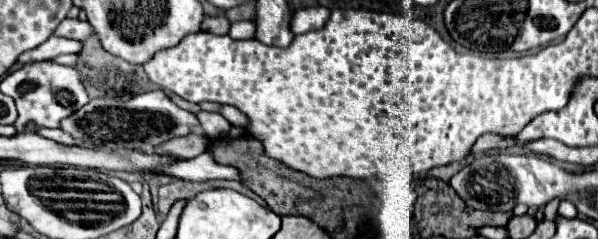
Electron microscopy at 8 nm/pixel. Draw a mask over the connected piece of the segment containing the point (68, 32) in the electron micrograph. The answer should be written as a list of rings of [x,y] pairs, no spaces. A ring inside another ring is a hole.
[[[65,19],[65,21],[61,21],[61,25],[55,29],[55,35],[57,35],[57,37],[75,39],[75,41],[85,41],[87,37],[93,35],[93,29],[91,29],[89,21]]]

